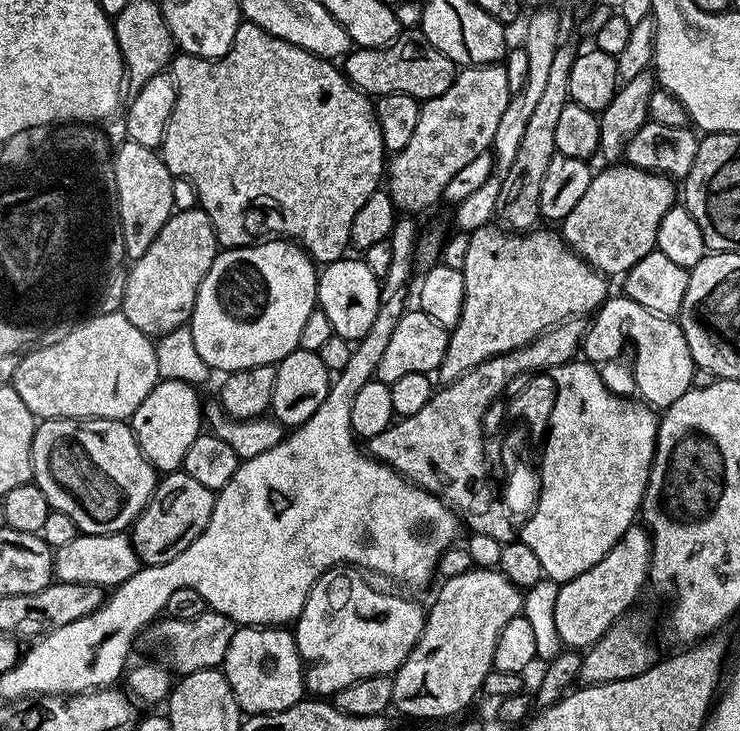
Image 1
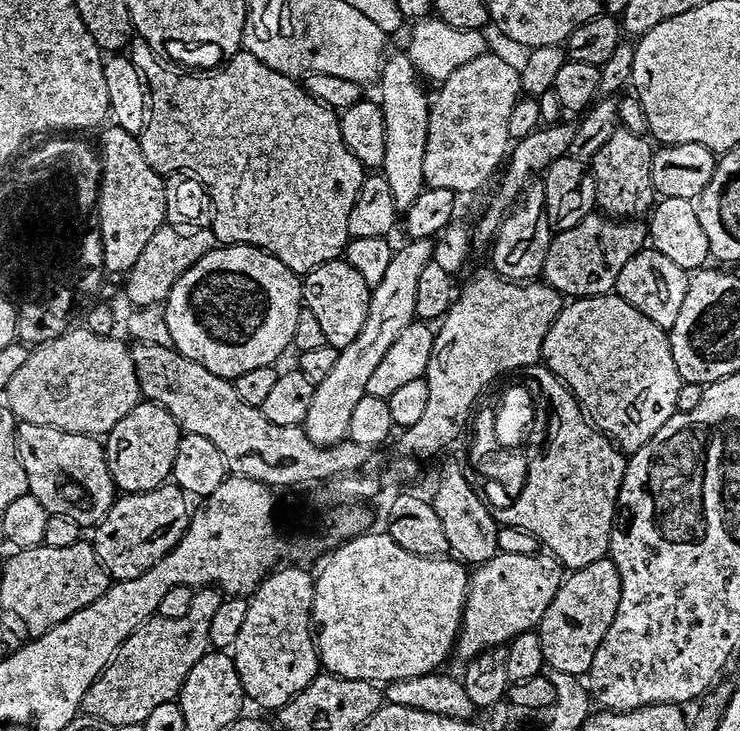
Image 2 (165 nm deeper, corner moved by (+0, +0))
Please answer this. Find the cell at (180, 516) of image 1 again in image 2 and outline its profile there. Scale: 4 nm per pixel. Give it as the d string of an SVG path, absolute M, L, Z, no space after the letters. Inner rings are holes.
M174 482L162 483L157 488L145 492L126 492L117 495L110 510L100 519L99 524L95 525L93 532L96 533L90 537L96 557L99 558L100 565L107 570L109 577L117 581L138 578L146 574L146 570L150 570L150 566L157 564L186 534L194 511L194 504L191 503L193 504L193 501L188 493L182 491Z

